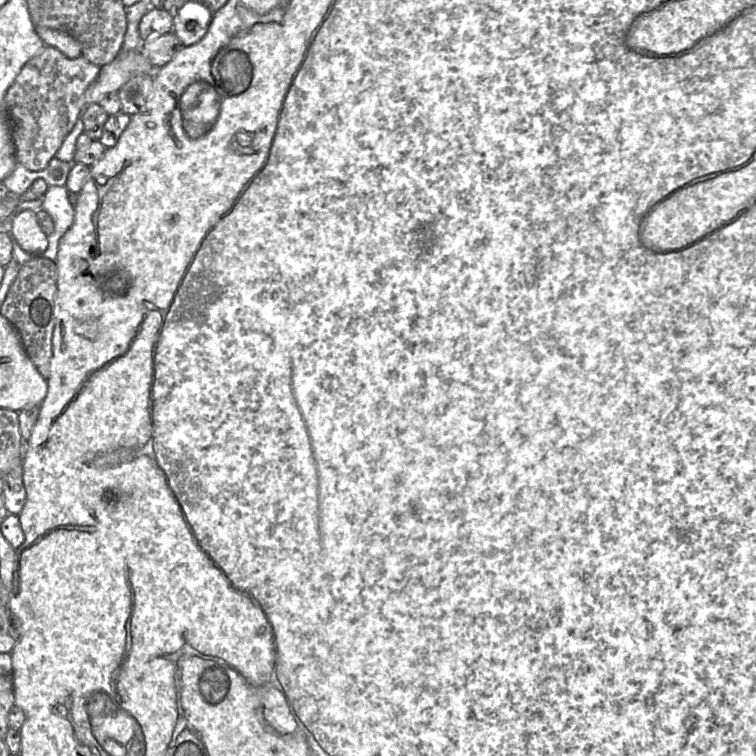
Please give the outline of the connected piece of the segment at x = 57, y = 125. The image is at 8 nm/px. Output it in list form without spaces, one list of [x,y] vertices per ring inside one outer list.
[[[46,46],[23,66],[4,98],[18,164],[30,171],[41,171],[47,167],[80,118],[84,110],[84,93],[100,68],[82,55],[69,59],[52,46]]]

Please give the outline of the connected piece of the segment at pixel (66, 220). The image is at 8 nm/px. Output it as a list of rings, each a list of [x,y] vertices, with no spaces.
[[[48,186],[42,199],[42,209],[50,214],[54,221],[54,231],[48,236],[47,249],[43,257],[56,261],[59,242],[74,220],[75,210],[69,201],[69,192],[64,186]]]

